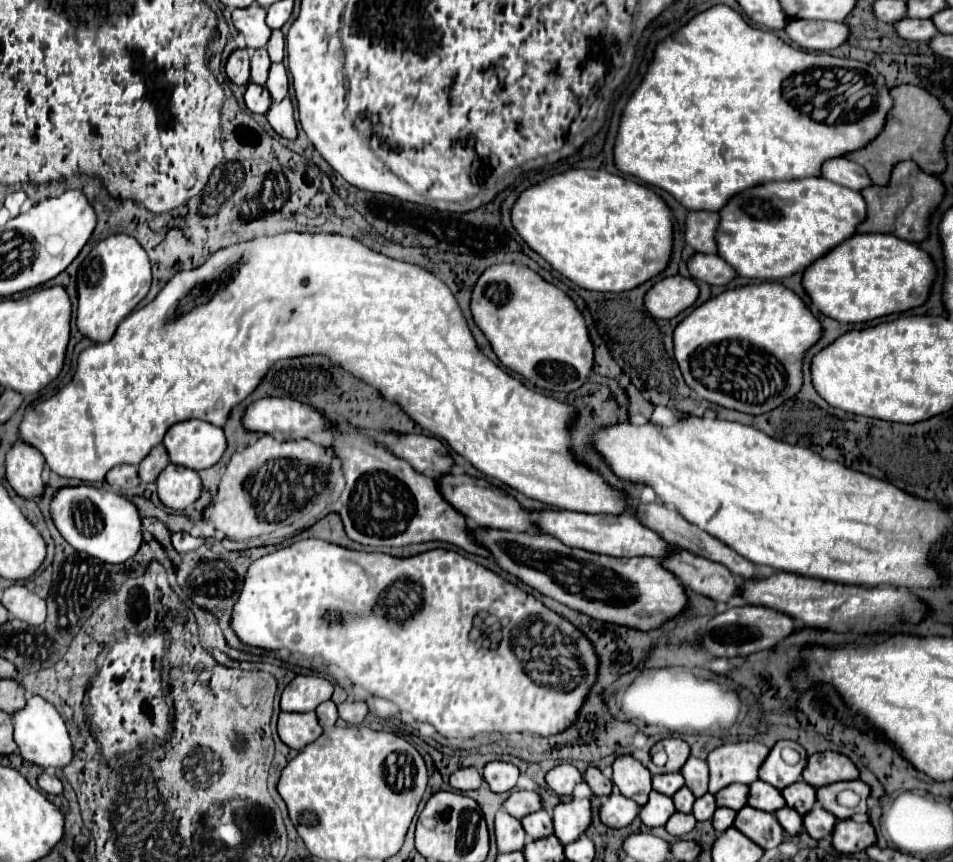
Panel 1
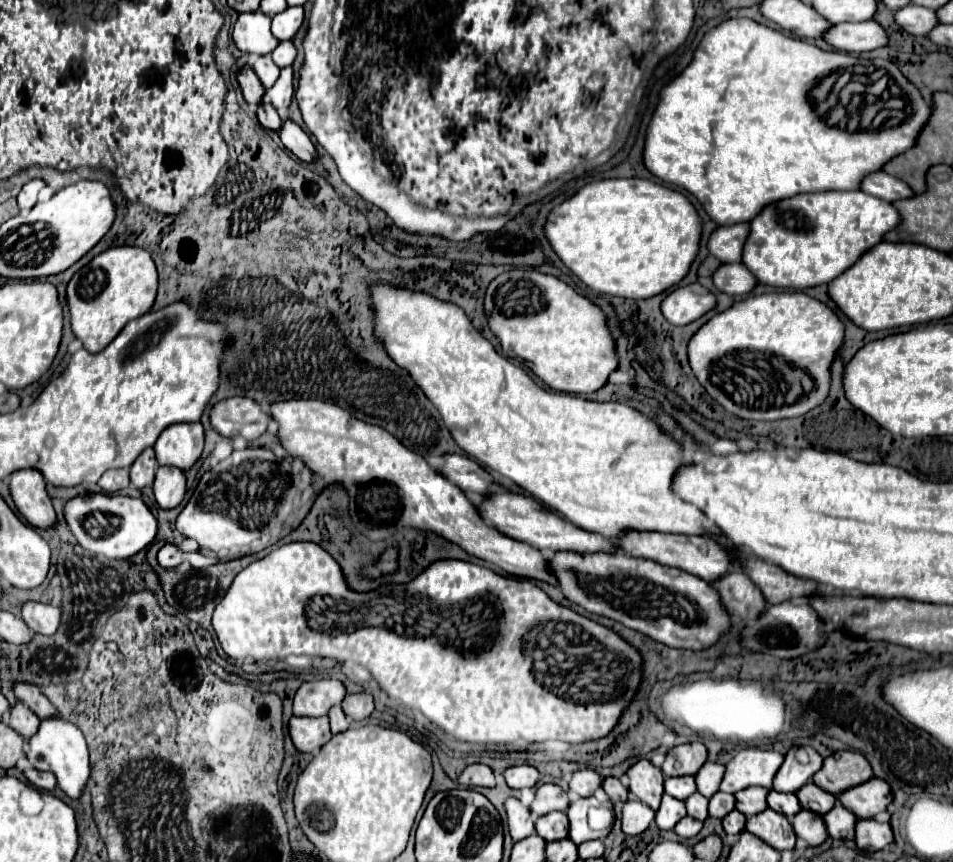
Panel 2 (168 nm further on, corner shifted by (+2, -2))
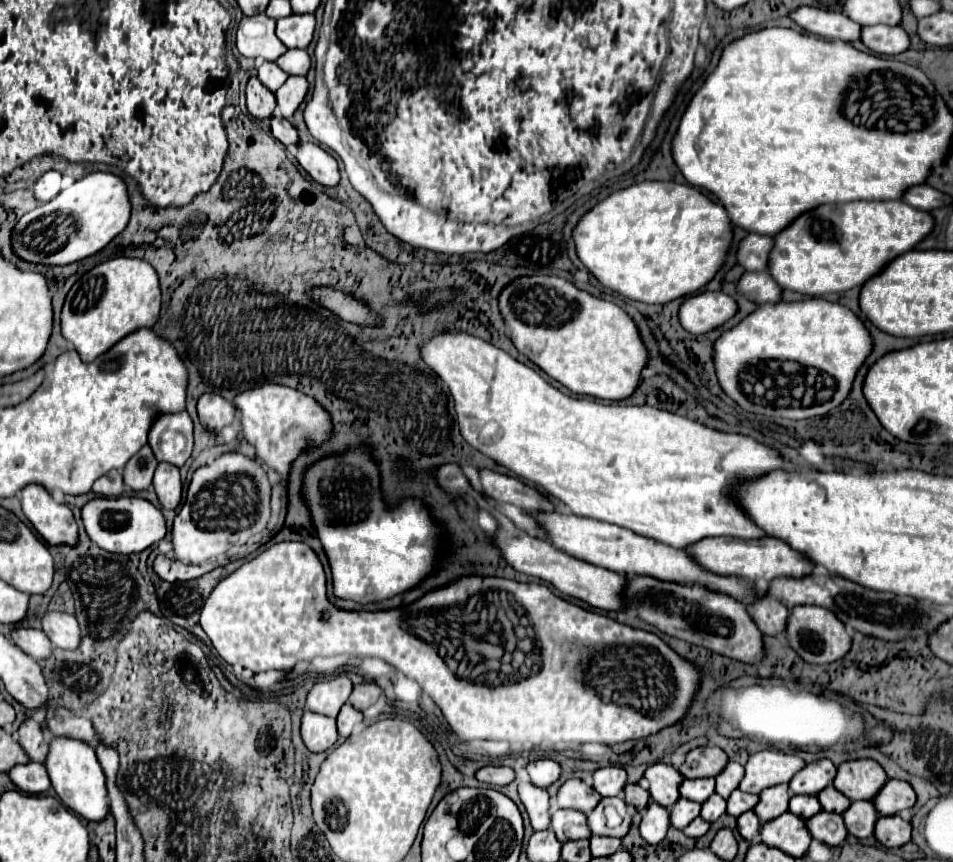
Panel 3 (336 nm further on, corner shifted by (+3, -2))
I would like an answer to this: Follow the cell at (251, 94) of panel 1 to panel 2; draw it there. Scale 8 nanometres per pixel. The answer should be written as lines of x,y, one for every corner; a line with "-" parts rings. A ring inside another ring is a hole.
261,104
259,110
257,110
257,118
259,118
261,126
265,126
269,130
275,130
275,132
279,132
279,128
283,124
283,120
279,118
277,110
271,104

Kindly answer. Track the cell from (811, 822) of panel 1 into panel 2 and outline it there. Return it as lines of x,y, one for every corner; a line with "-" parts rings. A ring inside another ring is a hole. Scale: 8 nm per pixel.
837,802
835,808
827,812
823,818
827,822
827,832
833,840
853,840
855,838
855,824
859,818
849,808
845,808
841,802

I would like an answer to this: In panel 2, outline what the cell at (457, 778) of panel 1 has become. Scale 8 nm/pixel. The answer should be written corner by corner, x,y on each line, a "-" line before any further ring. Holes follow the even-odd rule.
471,764
459,776
459,784
465,786
465,788
473,788
473,786
495,786
495,774
485,764

